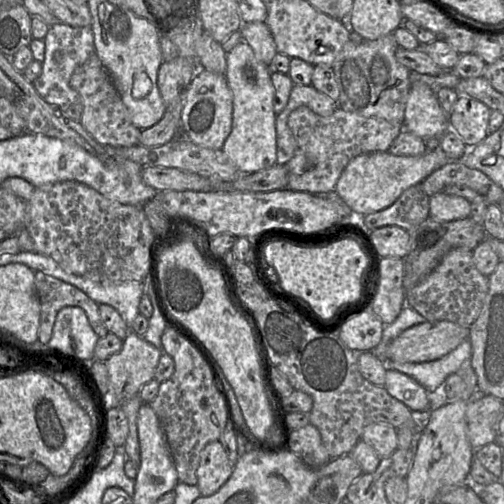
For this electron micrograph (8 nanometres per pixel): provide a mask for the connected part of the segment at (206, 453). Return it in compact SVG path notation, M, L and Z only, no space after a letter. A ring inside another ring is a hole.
M209 442L200 453L197 469L197 486L201 496L216 493L231 476L233 467L221 442Z

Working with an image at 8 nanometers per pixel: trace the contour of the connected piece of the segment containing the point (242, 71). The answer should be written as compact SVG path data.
M240 41L226 54L225 77L233 93L233 118L231 133L222 151L242 173L272 167L277 163L277 114L273 108L275 89L269 66L256 58L253 49L245 41Z

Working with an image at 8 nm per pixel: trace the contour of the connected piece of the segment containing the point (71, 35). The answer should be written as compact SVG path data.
M58 21L49 27L44 44L45 57L42 61L42 72L32 84L47 103L57 107L64 116L80 121L83 112L81 97L71 88L69 81L74 70L95 52L92 27L73 27Z

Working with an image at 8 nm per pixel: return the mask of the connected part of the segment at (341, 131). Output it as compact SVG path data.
M300 106L290 113L288 126L296 141L296 151L287 163L286 188L312 194L334 191L341 173L352 158L364 153L388 151L403 130L403 125L395 126L382 118L365 117L339 107L330 116L320 116L307 106Z

